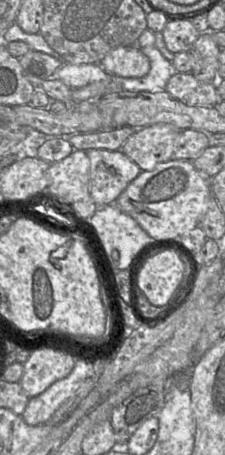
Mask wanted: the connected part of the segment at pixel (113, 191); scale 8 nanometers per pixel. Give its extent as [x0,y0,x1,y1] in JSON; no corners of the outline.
[85,149,142,207]

